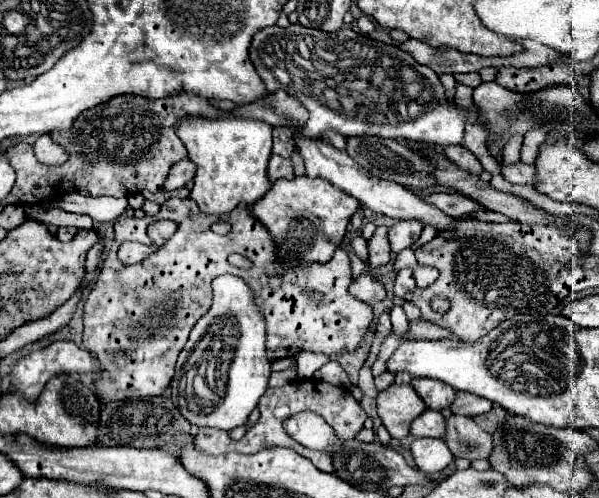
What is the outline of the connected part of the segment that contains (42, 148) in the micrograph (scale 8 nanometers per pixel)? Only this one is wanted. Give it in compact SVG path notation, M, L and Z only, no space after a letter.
M43 133L43 135L35 141L33 149L35 149L35 157L37 157L41 163L47 163L47 165L61 165L61 163L65 161L65 157L67 157L67 153L61 149L61 145L53 143L47 133Z

